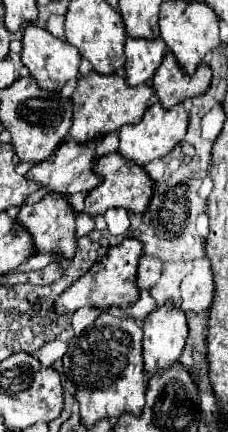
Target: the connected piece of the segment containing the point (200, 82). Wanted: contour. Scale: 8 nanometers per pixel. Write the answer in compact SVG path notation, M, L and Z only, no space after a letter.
M171 51L165 53L161 67L153 77L153 91L165 109L183 103L185 99L193 99L197 95L207 93L209 85L211 85L211 69L205 63L201 63L201 67L197 67L195 75L191 77L179 67Z

